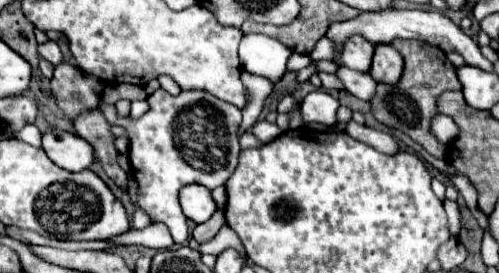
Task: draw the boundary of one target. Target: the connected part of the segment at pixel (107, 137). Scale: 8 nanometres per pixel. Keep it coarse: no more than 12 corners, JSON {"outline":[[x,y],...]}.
{"outline":[[101,110],[75,122],[93,146],[105,174],[127,192],[129,178],[117,164],[113,134]]}

